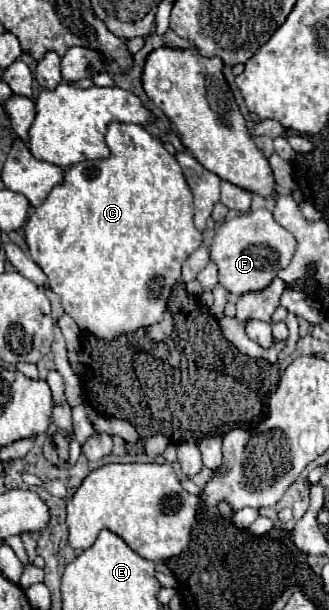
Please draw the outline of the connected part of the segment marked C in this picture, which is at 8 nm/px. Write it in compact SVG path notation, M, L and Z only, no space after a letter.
M113 122L105 134L105 142L111 150L111 156L107 160L85 160L79 162L71 168L65 170L65 180L63 184L55 186L45 202L35 208L35 212L29 216L25 224L25 238L27 238L27 248L31 258L37 262L37 266L47 274L49 286L55 294L61 298L61 306L65 312L75 320L81 332L89 332L97 338L113 340L121 334L133 334L139 328L149 328L151 324L157 324L163 320L163 312L167 310L167 300L171 298L171 290L175 282L181 278L181 266L189 258L191 252L195 252L201 246L201 232L193 224L193 198L191 190L185 182L185 176L181 172L181 166L173 154L169 154L163 144L153 138L143 126L139 124L121 124Z

